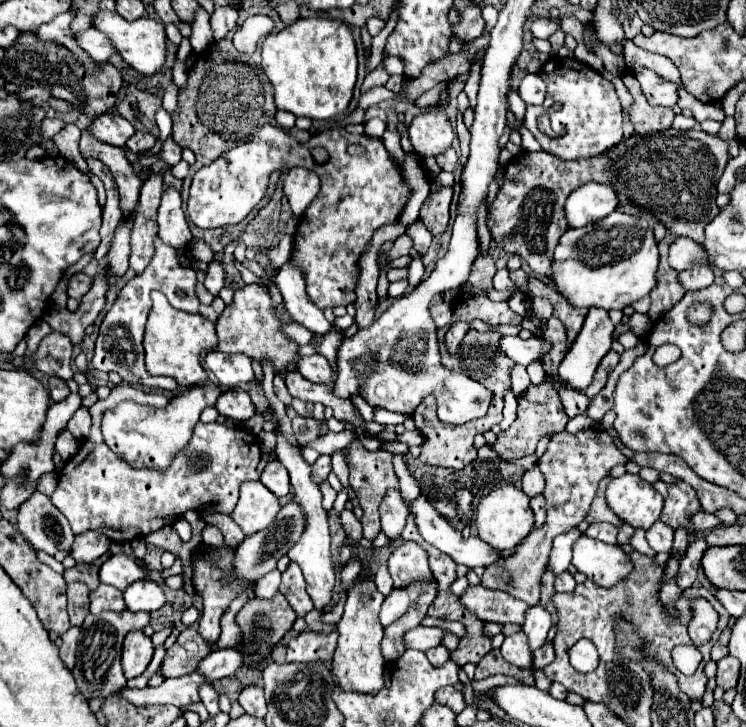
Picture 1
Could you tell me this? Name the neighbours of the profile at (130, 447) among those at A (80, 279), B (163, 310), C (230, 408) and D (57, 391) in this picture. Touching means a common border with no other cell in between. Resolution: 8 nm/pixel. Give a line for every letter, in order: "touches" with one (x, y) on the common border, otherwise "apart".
A: apart
B: touches (194, 386)
C: touches (217, 399)
D: apart

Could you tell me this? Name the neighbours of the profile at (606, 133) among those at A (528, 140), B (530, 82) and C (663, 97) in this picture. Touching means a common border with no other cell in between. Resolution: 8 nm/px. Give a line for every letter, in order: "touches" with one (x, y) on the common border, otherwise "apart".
A: touches (533, 135)
B: touches (545, 90)
C: apart

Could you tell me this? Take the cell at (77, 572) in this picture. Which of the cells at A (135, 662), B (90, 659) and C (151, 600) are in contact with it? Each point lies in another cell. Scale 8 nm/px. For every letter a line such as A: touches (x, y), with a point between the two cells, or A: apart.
A: apart
B: apart
C: apart

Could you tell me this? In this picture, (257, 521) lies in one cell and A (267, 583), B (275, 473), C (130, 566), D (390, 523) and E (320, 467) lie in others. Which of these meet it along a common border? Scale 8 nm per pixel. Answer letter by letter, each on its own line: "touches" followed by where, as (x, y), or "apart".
A: apart
B: touches (268, 489)
C: apart
D: apart
E: apart

